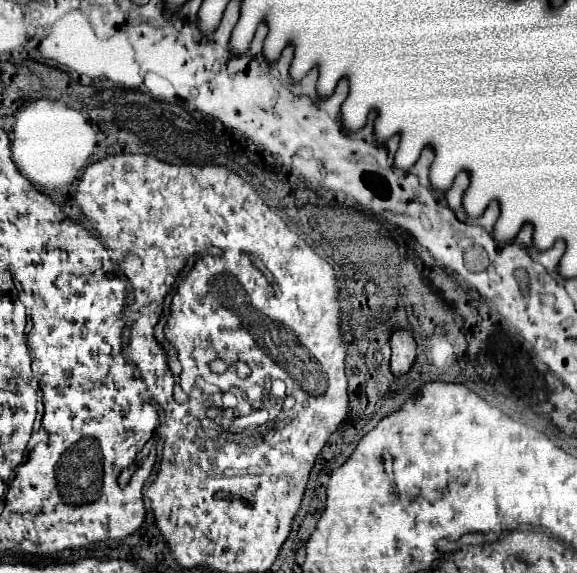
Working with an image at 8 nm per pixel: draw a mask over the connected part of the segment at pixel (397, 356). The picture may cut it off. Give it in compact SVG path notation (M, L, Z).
M396 330L390 338L390 346L392 346L392 360L390 360L392 374L394 376L408 374L416 358L416 344L412 334L408 330Z

